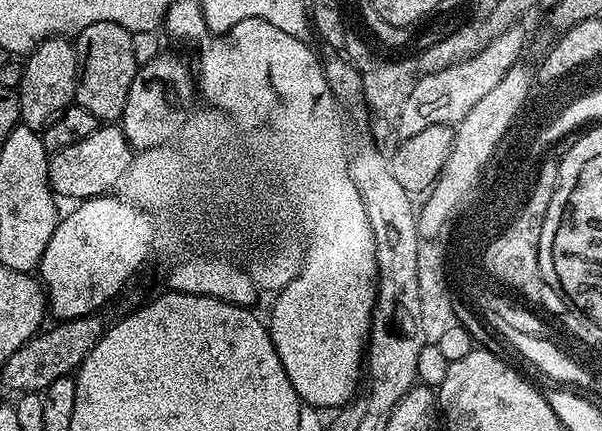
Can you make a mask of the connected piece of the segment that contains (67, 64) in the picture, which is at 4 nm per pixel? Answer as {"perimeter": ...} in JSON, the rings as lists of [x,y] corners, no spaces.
{"perimeter":[[[49,36],[22,61],[23,73],[17,89],[19,93],[19,118],[29,130],[42,133],[67,108],[75,98],[75,82],[79,79],[81,61],[70,39]]]}

